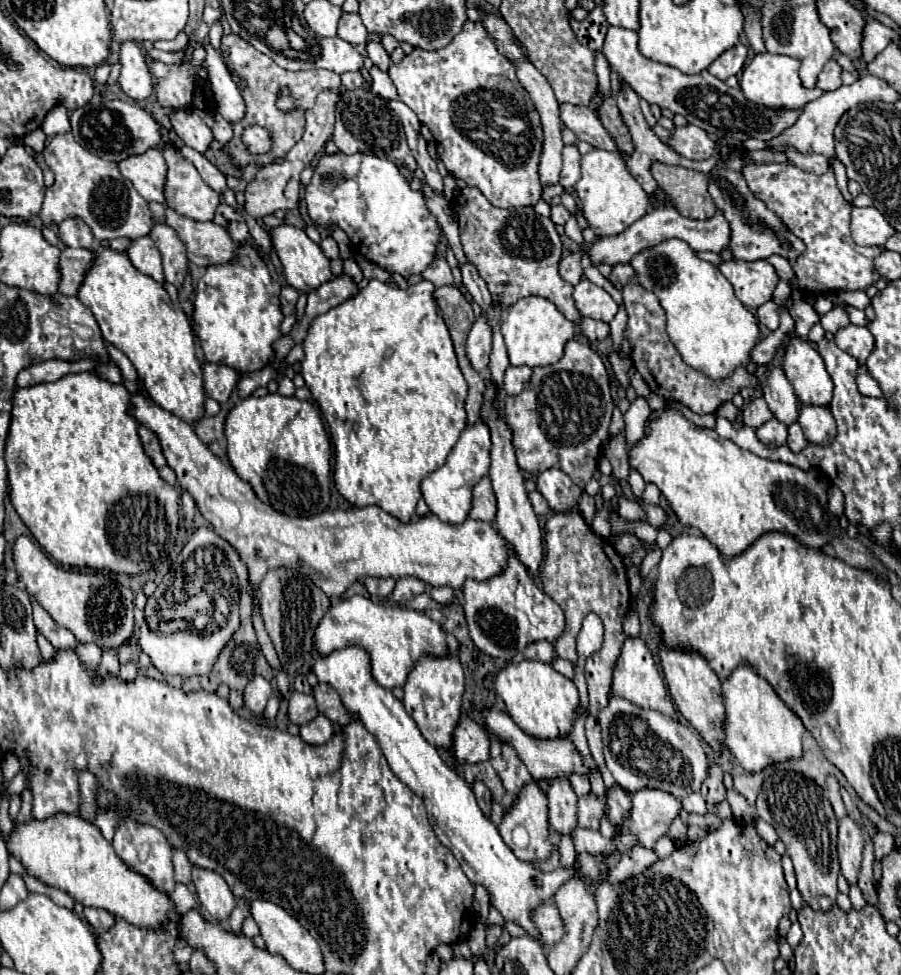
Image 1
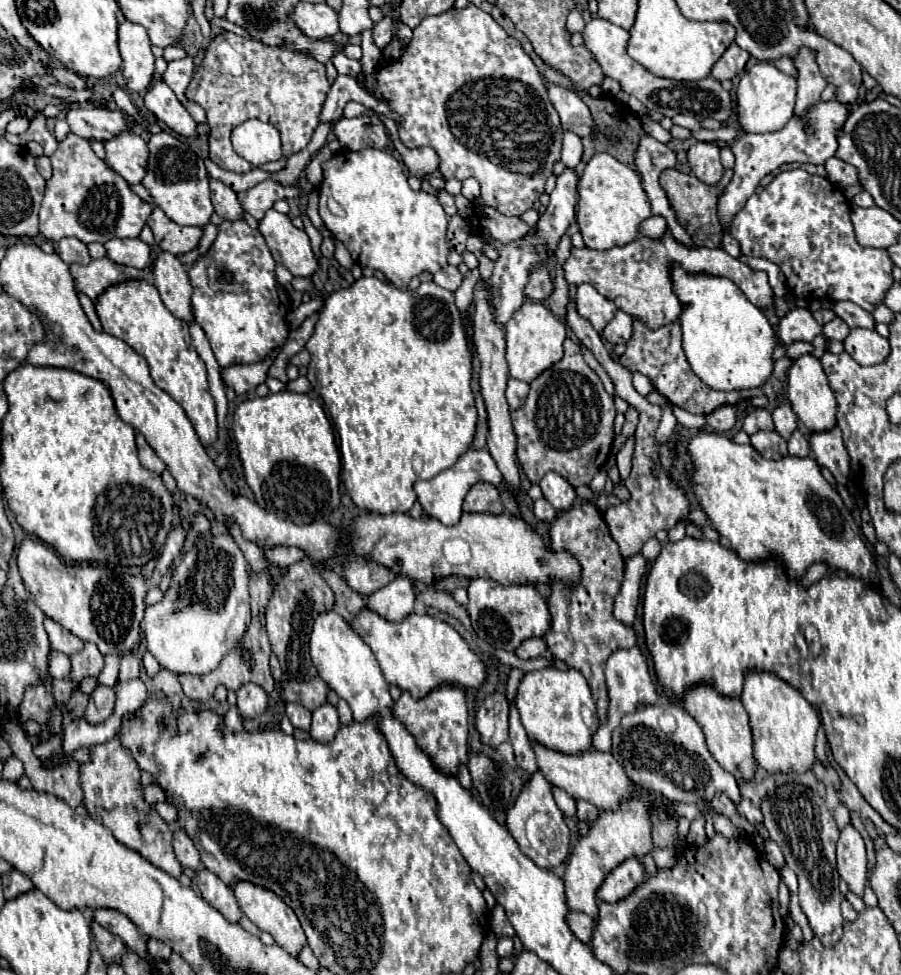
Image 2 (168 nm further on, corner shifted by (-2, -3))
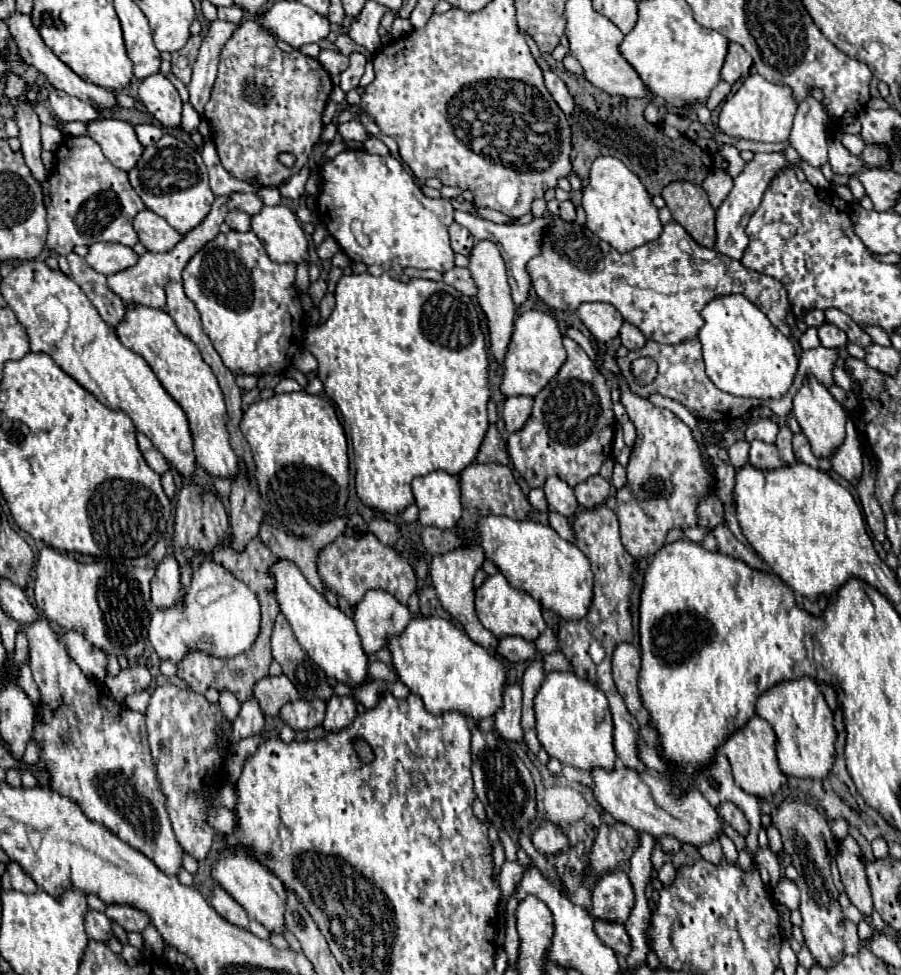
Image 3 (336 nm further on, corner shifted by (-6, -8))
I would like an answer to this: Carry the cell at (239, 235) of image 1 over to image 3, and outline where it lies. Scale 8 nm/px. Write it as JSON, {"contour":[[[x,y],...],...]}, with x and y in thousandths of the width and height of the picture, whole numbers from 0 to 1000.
{"contour":[[[282,238],[242,240],[204,275],[206,304],[218,312],[226,338],[260,384],[313,384],[335,355],[337,320],[326,295],[329,271],[302,269]]]}

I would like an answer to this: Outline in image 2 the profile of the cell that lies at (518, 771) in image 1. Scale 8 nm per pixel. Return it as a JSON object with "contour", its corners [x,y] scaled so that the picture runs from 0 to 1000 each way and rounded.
{"contour":[[[568,719],[568,723],[566,723],[566,762],[570,766],[570,776],[573,776],[575,787],[579,787],[586,793],[597,791],[593,762],[584,754],[582,746],[577,742],[577,733],[575,733],[575,727],[573,727],[573,719]]]}

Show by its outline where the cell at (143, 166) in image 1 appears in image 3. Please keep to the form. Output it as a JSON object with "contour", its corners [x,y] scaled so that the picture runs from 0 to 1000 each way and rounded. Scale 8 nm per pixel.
{"contour":[[[111,121],[98,127],[98,137],[109,146],[115,160],[138,176],[144,176],[160,156],[147,127],[138,123]]]}

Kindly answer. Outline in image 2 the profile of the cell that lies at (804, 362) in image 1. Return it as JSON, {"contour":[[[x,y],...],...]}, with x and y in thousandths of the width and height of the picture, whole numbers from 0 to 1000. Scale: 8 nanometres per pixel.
{"contour":[[[890,364],[881,370],[881,374],[875,381],[875,411],[879,422],[886,426],[886,432],[890,432],[897,442],[921,442],[928,436],[928,407],[926,401],[919,395],[919,389],[912,381],[910,370],[903,364]]]}

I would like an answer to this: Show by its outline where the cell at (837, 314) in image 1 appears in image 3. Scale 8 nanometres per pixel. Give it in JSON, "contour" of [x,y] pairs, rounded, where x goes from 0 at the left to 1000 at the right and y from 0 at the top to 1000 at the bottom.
{"contour":[[[926,332],[910,334],[908,336],[908,347],[910,347],[912,355],[917,355],[917,357],[932,357],[932,355],[939,355],[939,351],[941,351],[939,341],[928,336]]]}

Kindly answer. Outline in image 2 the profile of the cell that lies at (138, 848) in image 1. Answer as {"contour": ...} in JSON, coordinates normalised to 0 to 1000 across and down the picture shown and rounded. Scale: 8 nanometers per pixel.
{"contour":[[[127,754],[118,762],[102,764],[100,781],[89,783],[89,807],[93,813],[91,826],[95,828],[98,836],[115,844],[133,865],[147,869],[169,887],[182,891],[198,902],[202,897],[202,887],[191,871],[191,852],[186,844],[173,834],[171,826],[160,822],[155,795],[158,791],[153,783],[149,781],[147,772],[133,762],[131,754]]]}

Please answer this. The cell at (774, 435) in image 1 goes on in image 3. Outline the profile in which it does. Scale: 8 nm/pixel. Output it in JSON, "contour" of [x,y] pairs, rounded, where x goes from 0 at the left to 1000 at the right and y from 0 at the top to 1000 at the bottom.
{"contour":[[[837,451],[832,453],[832,468],[830,468],[830,474],[839,480],[846,480],[846,482],[859,482],[859,480],[866,480],[870,474],[866,472],[866,466],[863,466],[863,459],[859,455],[848,455],[846,451]]]}

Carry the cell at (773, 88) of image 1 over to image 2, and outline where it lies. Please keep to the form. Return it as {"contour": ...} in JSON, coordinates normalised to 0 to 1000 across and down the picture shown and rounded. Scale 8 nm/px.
{"contour":[[[839,65],[826,73],[817,91],[819,124],[828,136],[855,136],[868,132],[881,118],[883,81],[861,71],[857,65]]]}

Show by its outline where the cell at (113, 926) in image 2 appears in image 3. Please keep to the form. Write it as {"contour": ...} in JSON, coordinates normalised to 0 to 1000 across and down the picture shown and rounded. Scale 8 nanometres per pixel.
{"contour":[[[124,927],[118,931],[118,939],[127,946],[131,946],[140,956],[158,956],[166,944],[160,935],[147,931],[147,929],[133,929],[133,927]]]}

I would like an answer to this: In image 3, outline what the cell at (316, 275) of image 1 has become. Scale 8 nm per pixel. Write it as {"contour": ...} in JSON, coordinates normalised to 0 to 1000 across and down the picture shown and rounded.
{"contour":[[[293,211],[289,219],[280,222],[280,238],[289,244],[293,250],[297,263],[306,269],[324,269],[324,271],[337,271],[342,269],[342,246],[340,240],[329,224],[329,219],[320,211]]]}

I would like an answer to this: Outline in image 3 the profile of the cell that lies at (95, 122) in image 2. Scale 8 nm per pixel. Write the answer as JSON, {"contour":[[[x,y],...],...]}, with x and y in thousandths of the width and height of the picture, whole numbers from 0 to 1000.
{"contour":[[[55,90],[55,107],[69,125],[100,127],[102,123],[111,123],[111,117],[107,111],[102,111],[102,107],[93,107],[91,103],[60,90]]]}

